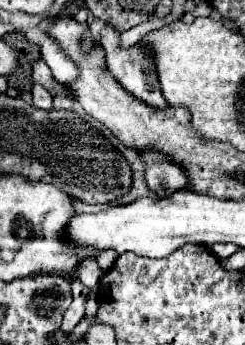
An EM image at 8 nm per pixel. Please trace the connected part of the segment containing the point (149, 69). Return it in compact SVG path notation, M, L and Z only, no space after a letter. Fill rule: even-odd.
M107 26L101 34L101 46L105 48L107 68L111 76L115 76L115 80L127 92L131 92L131 96L139 96L139 100L151 104L151 108L167 108L155 68L151 64L153 60L143 48L139 48L139 44L129 50L121 50L119 34Z

